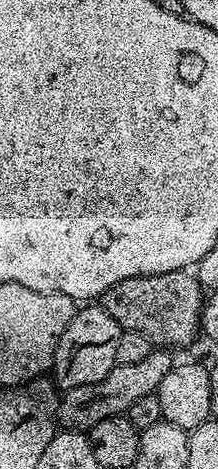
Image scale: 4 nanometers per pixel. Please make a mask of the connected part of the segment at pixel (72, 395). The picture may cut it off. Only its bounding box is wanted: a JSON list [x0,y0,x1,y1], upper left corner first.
[59,349,173,429]

